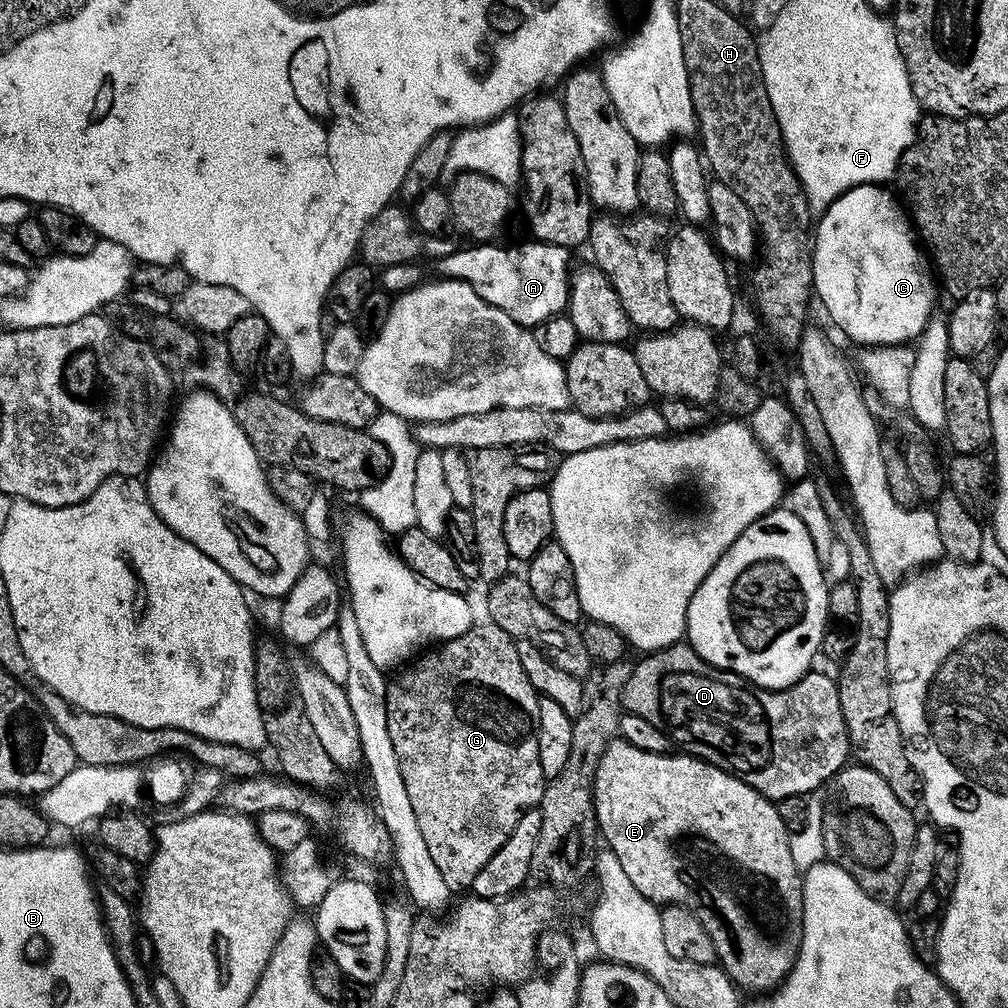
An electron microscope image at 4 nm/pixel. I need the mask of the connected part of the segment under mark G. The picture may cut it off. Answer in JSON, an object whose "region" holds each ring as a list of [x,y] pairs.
{"region":[[[473,623],[458,638],[437,643],[400,670],[405,672],[397,671],[397,676],[387,681],[386,721],[407,797],[414,806],[423,841],[452,890],[471,889],[478,870],[514,834],[522,814],[539,805],[546,783],[542,762],[538,762],[536,719],[540,696],[526,678],[522,662],[518,662],[516,640],[497,624],[483,623]]]}

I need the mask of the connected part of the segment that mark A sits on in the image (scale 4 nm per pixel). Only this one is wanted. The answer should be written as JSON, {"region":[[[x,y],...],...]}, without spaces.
{"region":[[[480,242],[475,246],[468,246],[472,248],[464,248],[461,252],[449,251],[447,254],[439,257],[438,264],[440,264],[439,275],[450,280],[465,280],[475,292],[486,302],[490,302],[490,306],[498,306],[498,310],[502,310],[506,314],[510,314],[510,318],[514,318],[514,322],[518,322],[524,328],[529,330],[535,329],[537,324],[541,324],[544,320],[549,320],[551,316],[561,315],[568,306],[568,290],[570,287],[570,267],[568,268],[568,256],[570,256],[569,249],[562,246],[554,246],[553,244],[546,244],[543,242],[531,242],[532,244],[512,244],[509,248],[499,248],[499,243],[496,242]]]}

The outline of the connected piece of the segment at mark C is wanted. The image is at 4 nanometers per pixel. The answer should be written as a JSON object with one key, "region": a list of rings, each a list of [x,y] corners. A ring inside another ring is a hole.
{"region":[[[860,184],[857,188],[851,188],[846,190],[839,198],[831,204],[830,207],[819,217],[818,223],[814,228],[814,243],[812,246],[812,286],[815,292],[815,295],[818,297],[820,295],[820,300],[824,303],[824,308],[828,311],[828,316],[849,336],[850,339],[856,343],[856,346],[904,346],[909,342],[919,341],[921,334],[924,332],[924,327],[928,325],[929,320],[933,319],[934,312],[932,312],[932,307],[936,304],[936,288],[938,292],[938,284],[934,279],[933,273],[930,271],[929,261],[926,259],[925,253],[922,251],[921,245],[918,243],[918,237],[914,231],[913,225],[910,223],[909,217],[906,215],[905,209],[902,207],[901,201],[897,199],[895,195],[891,196],[887,192],[887,187],[878,185],[878,184]]]}

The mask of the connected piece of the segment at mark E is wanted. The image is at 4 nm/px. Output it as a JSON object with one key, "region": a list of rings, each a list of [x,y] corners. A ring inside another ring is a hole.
{"region":[[[614,738],[608,743],[598,762],[592,787],[599,835],[603,843],[605,840],[608,843],[605,845],[618,858],[618,863],[630,877],[630,882],[634,882],[634,886],[647,900],[657,906],[680,904],[696,915],[706,934],[710,934],[710,942],[714,944],[719,967],[723,968],[737,989],[745,993],[746,991],[756,992],[752,994],[764,994],[769,990],[775,990],[784,983],[785,978],[788,977],[788,971],[796,964],[796,956],[800,953],[800,939],[804,933],[804,877],[802,869],[794,866],[794,857],[790,854],[790,833],[783,825],[777,805],[767,800],[763,794],[754,790],[746,782],[742,782],[728,772],[723,772],[720,768],[715,768],[704,760],[697,760],[694,756],[672,755],[638,750],[638,746],[630,746],[630,742],[626,742],[623,738]]]}

